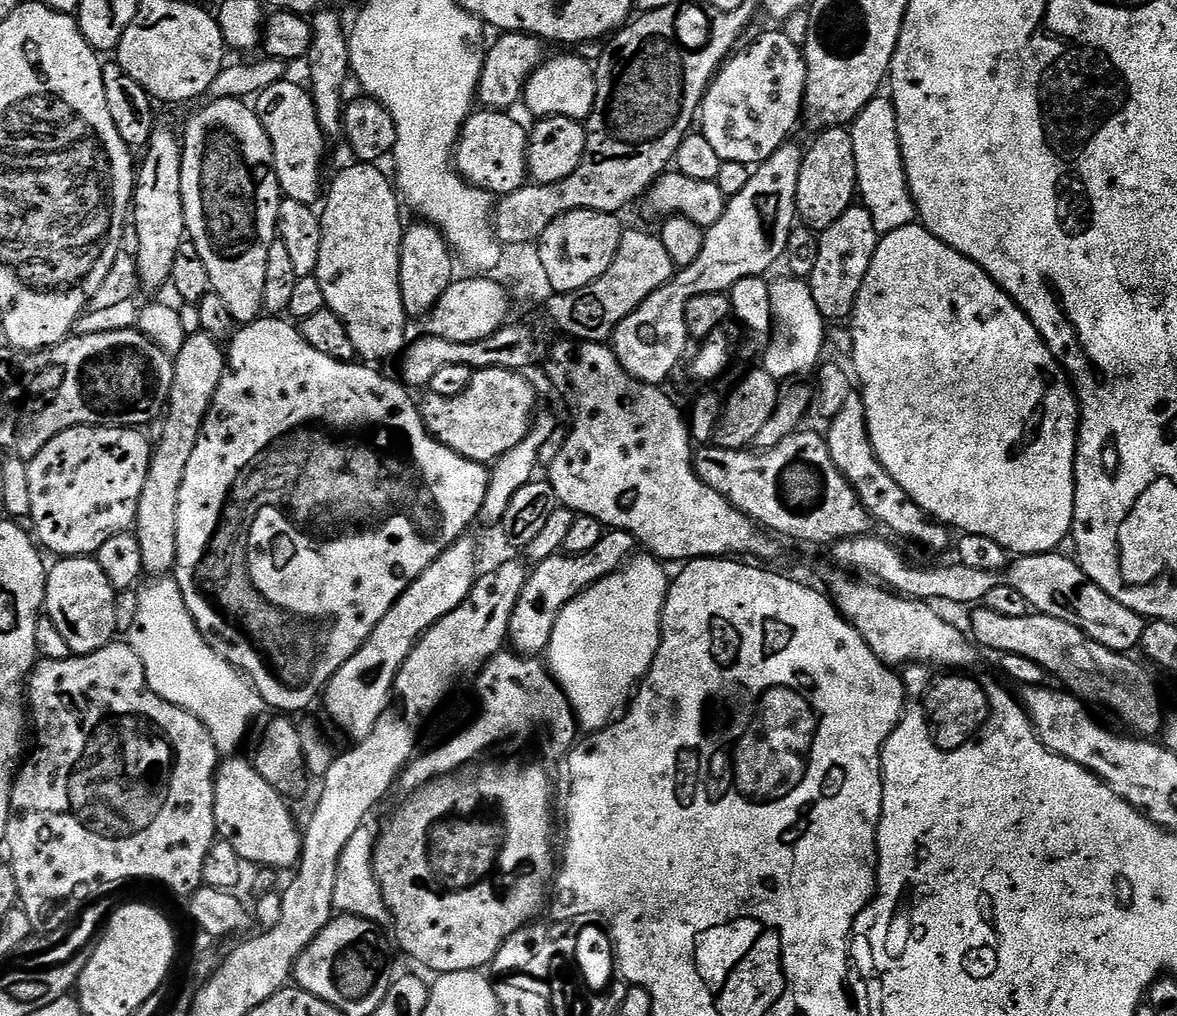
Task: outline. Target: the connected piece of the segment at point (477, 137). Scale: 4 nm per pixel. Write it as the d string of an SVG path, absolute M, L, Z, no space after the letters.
M476 110L468 117L464 127L460 130L460 138L456 141L454 149L454 163L456 171L468 181L469 184L480 188L483 192L491 192L493 197L499 198L510 194L514 190L523 188L528 175L528 133L514 117L504 110Z

